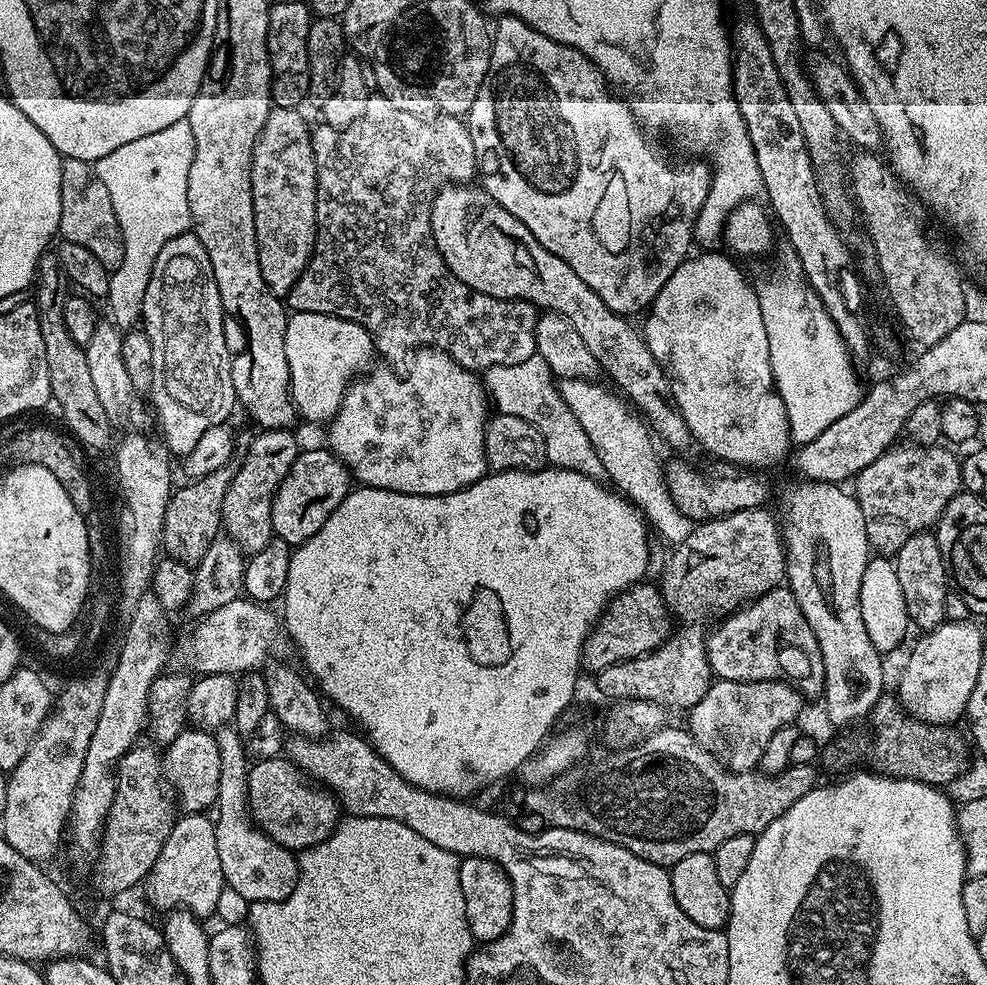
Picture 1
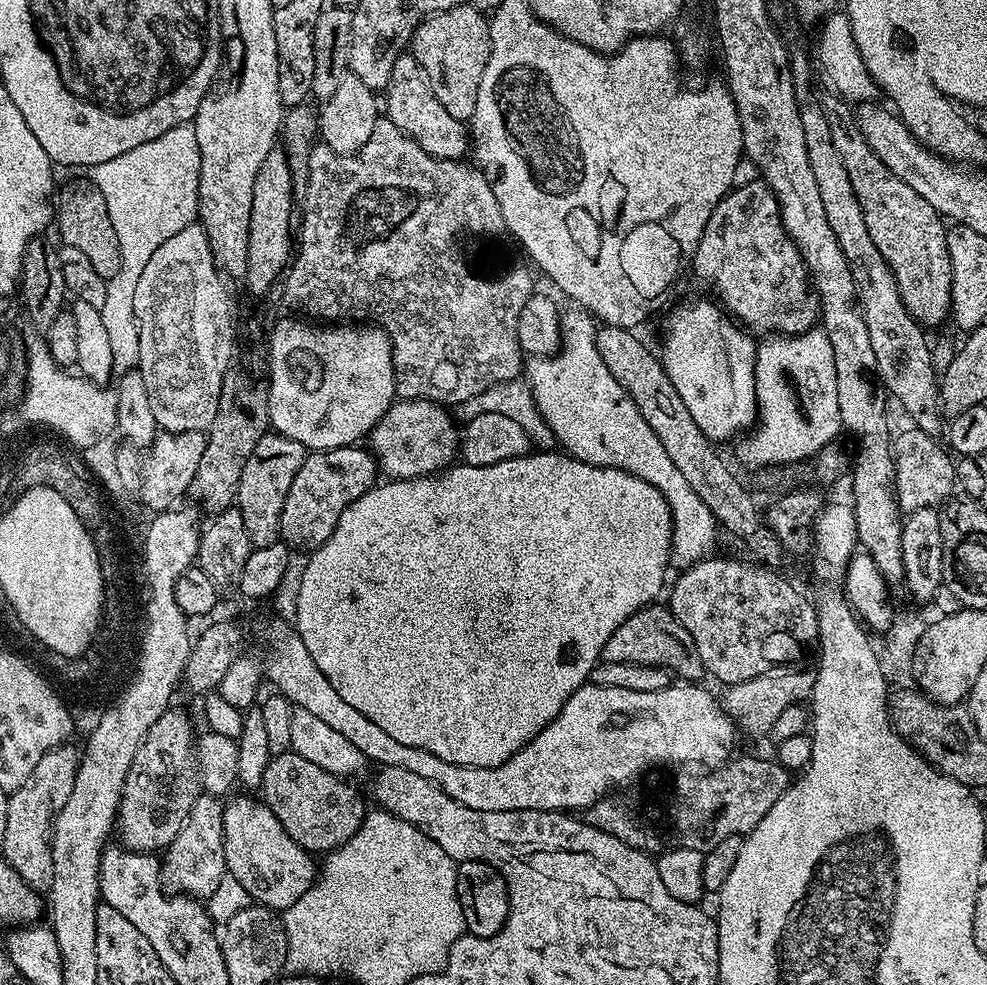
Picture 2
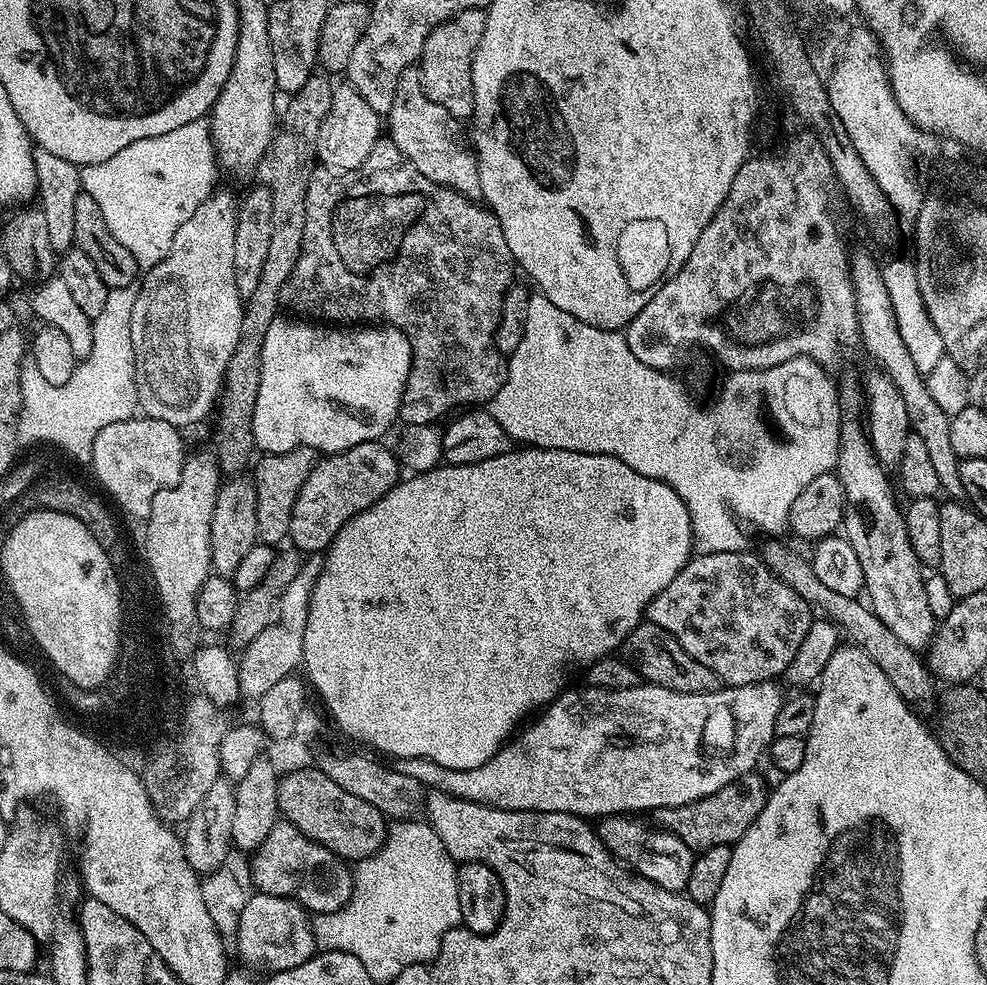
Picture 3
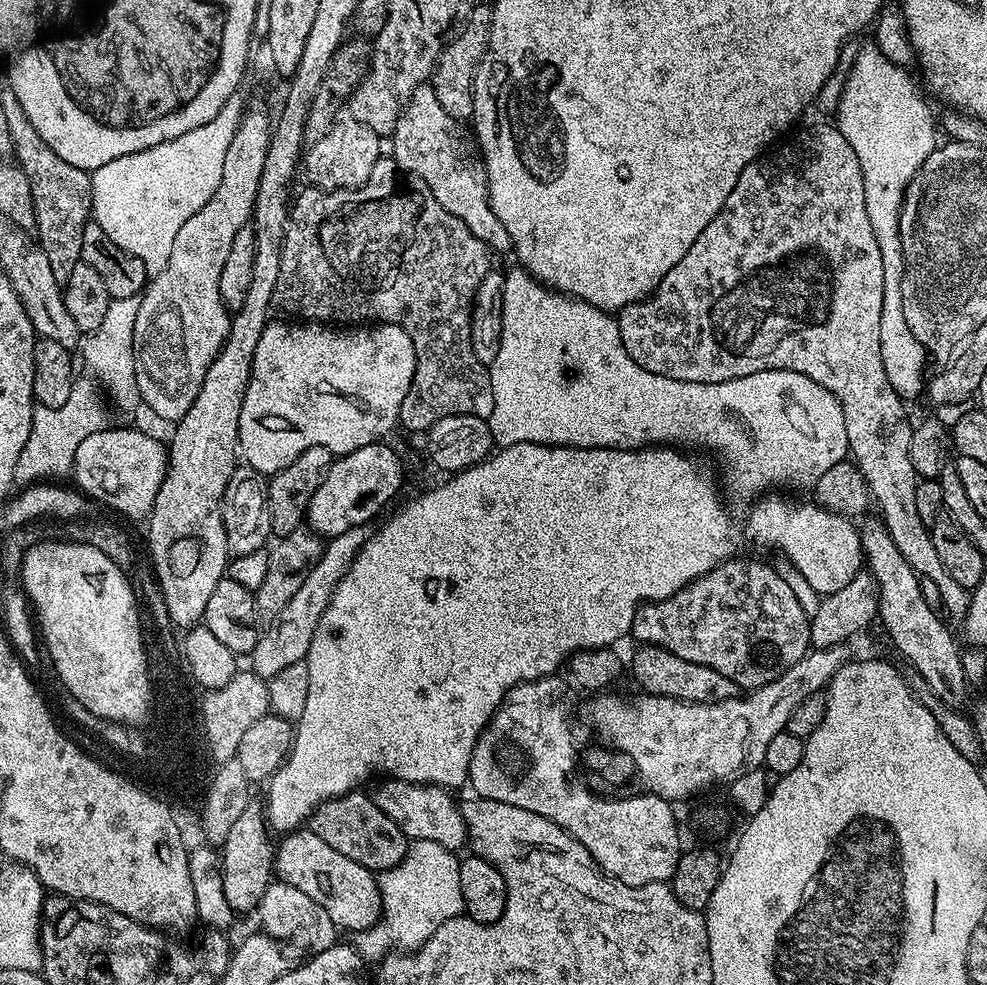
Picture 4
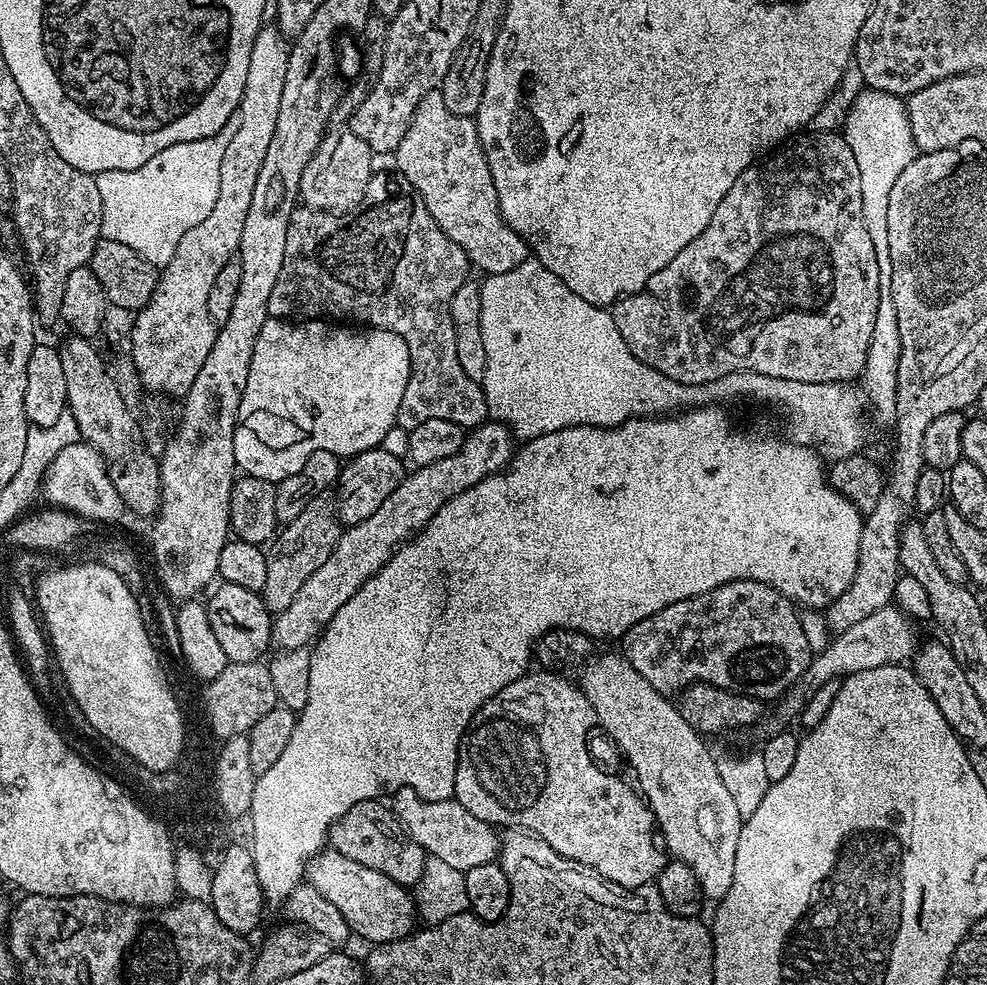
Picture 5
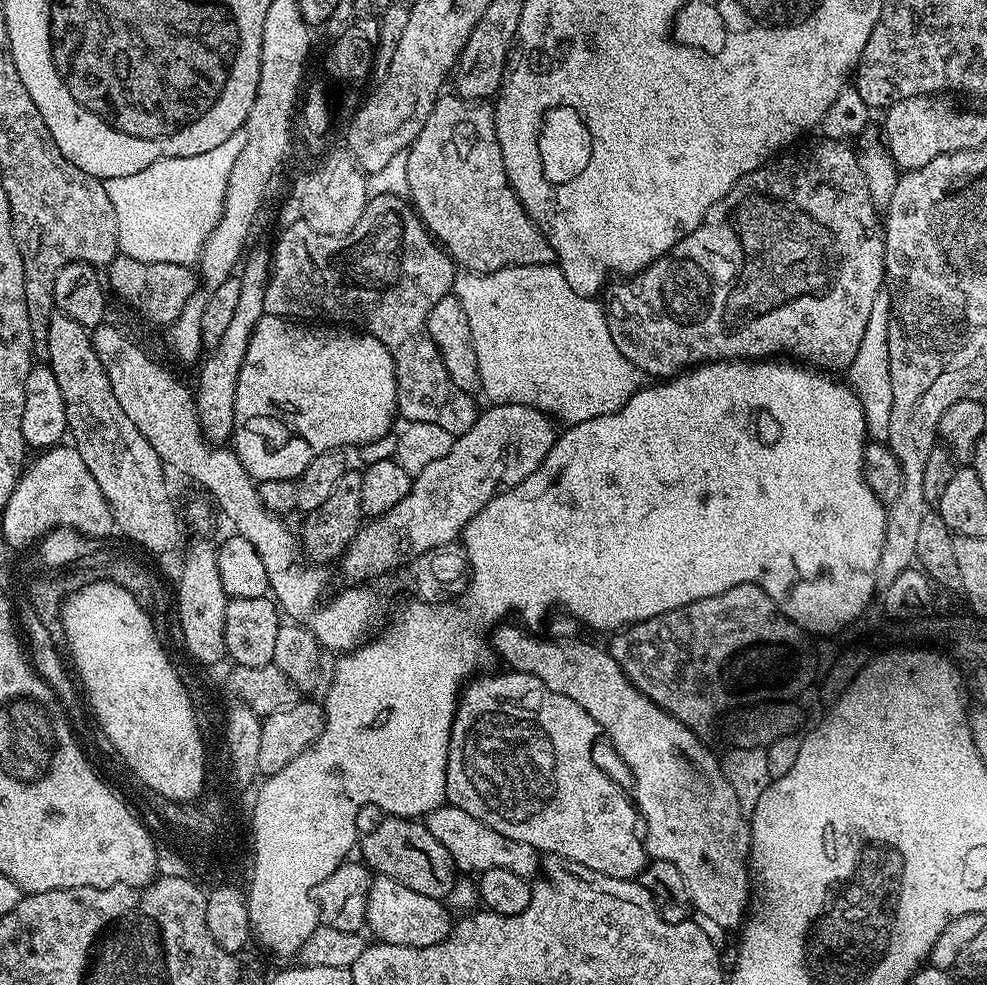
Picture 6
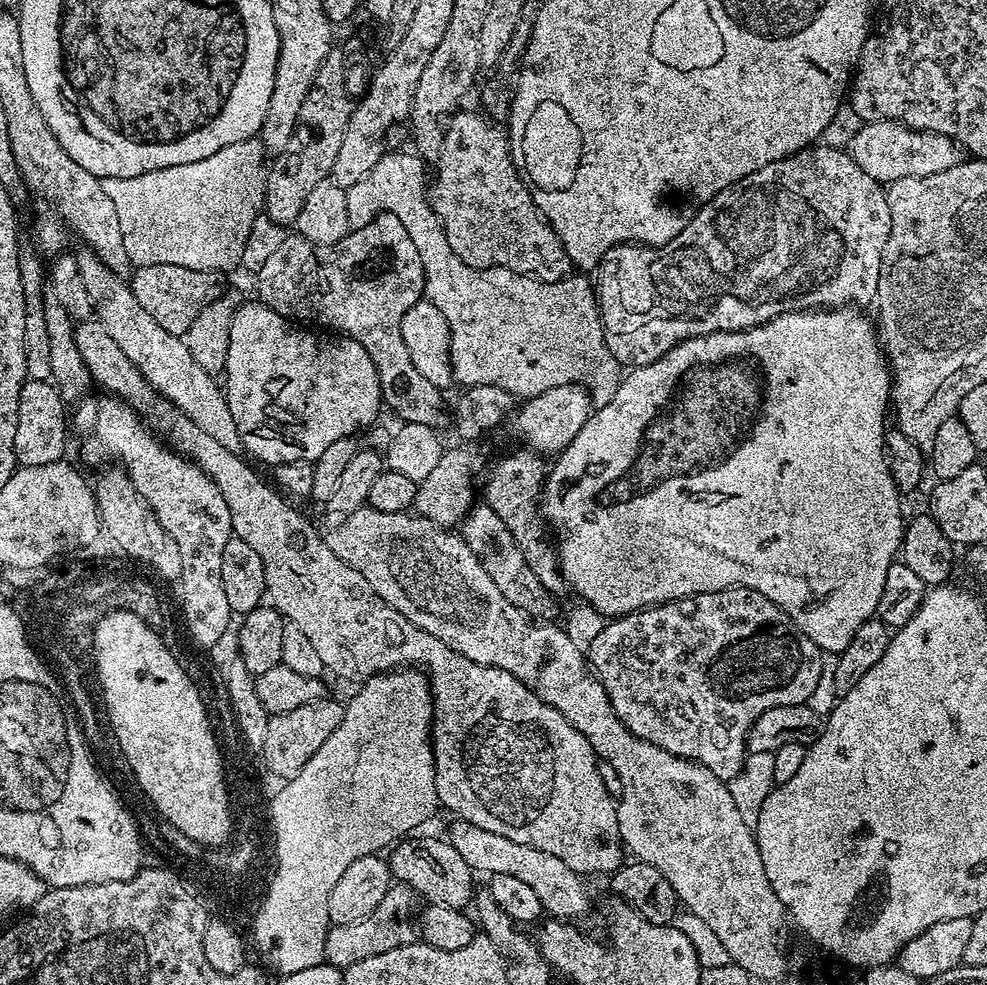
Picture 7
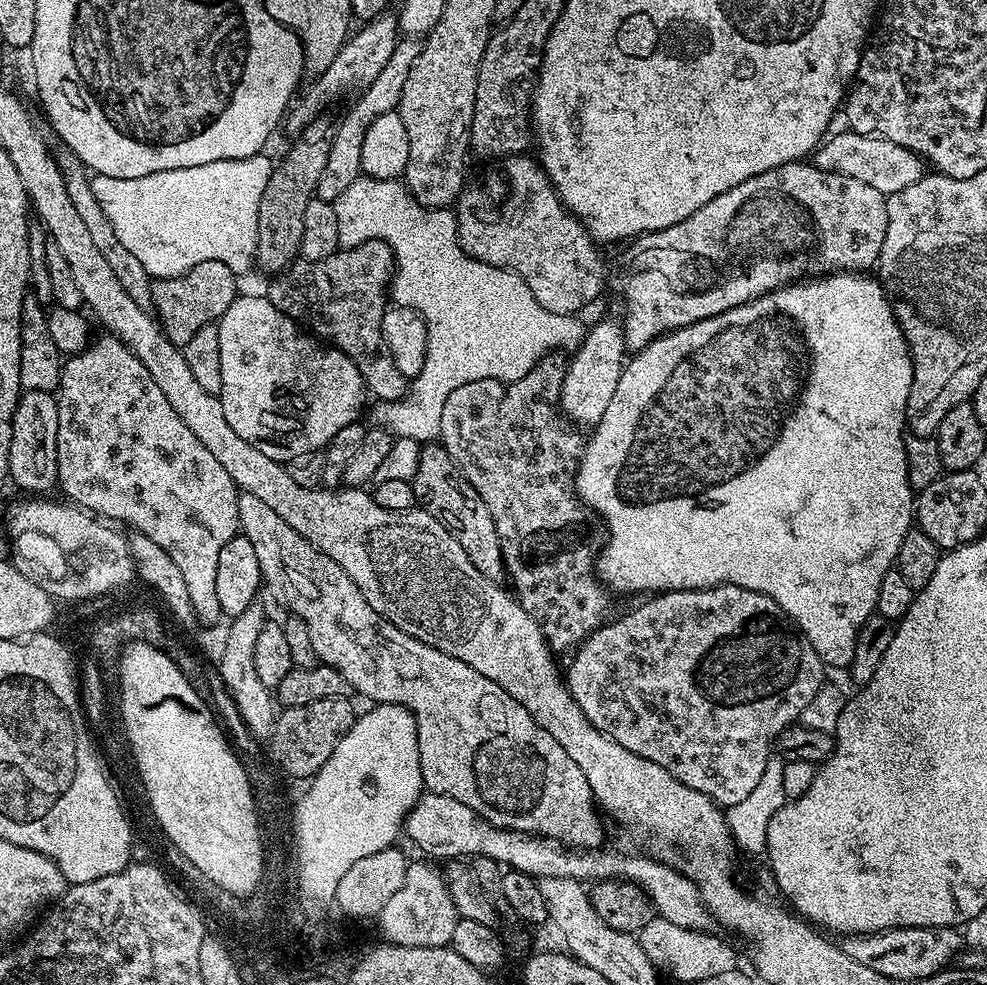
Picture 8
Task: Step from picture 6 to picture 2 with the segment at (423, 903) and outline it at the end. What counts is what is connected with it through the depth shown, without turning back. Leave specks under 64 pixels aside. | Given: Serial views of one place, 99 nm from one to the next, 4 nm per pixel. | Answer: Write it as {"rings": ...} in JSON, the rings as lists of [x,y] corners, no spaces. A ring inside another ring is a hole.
{"rings":[[[250,794],[240,795],[244,796],[233,795],[224,805],[224,867],[227,875],[236,878],[251,899],[263,907],[283,910],[294,906],[294,902],[298,902],[298,898],[302,898],[302,894],[306,894],[315,882],[318,875],[317,861],[312,861],[315,860],[313,853],[298,846],[298,842],[286,834],[282,822],[278,822],[267,804],[259,799],[254,800]]]}

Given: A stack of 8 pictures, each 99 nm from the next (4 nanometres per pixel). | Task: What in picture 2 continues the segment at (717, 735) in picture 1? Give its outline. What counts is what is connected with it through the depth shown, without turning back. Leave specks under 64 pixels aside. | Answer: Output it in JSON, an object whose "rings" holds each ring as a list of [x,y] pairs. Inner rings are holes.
{"rings":[[[781,666],[772,668],[758,678],[750,678],[746,682],[723,689],[722,707],[743,735],[745,732],[748,736],[767,737],[771,733],[775,720],[782,715],[782,710],[786,710],[786,706],[811,701],[816,673],[809,669],[807,672],[806,669],[800,667]]]}

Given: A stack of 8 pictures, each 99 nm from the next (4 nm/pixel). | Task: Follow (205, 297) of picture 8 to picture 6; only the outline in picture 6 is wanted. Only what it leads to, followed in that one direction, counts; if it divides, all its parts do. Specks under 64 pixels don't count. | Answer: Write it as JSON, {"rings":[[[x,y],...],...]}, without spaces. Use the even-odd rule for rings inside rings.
{"rings":[[[117,254],[106,265],[106,284],[113,297],[116,295],[122,303],[129,304],[138,315],[167,326],[174,323],[178,314],[182,314],[186,302],[190,302],[190,298],[198,291],[198,276],[186,264],[142,262],[138,258]]]}

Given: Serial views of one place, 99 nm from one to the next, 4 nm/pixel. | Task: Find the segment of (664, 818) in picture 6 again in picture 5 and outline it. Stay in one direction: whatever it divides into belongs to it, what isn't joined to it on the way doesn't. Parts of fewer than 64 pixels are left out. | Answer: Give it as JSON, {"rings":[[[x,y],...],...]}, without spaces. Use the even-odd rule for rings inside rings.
{"rings":[[[597,655],[591,662],[583,665],[581,672],[584,673],[581,674],[580,680],[578,679],[578,687],[584,691],[586,698],[594,706],[599,727],[601,729],[604,727],[612,735],[613,742],[624,751],[624,756],[628,759],[629,766],[636,771],[637,781],[635,780],[635,783],[638,785],[639,791],[642,793],[648,807],[652,810],[659,835],[662,837],[663,845],[675,859],[681,860],[683,864],[688,864],[690,870],[694,870],[694,878],[698,878],[700,888],[704,891],[705,897],[709,901],[718,902],[724,897],[726,890],[730,890],[730,882],[734,882],[734,858],[738,854],[738,834],[740,833],[742,819],[738,812],[737,803],[734,802],[733,795],[730,794],[729,790],[726,790],[726,785],[722,782],[722,777],[716,765],[717,757],[704,745],[705,737],[690,726],[690,722],[685,718],[683,711],[677,705],[675,708],[668,701],[671,699],[665,693],[654,690],[654,686],[650,686],[650,682],[646,682],[646,678],[642,678],[642,674],[638,674],[638,670],[634,670],[632,663],[623,655]]]}

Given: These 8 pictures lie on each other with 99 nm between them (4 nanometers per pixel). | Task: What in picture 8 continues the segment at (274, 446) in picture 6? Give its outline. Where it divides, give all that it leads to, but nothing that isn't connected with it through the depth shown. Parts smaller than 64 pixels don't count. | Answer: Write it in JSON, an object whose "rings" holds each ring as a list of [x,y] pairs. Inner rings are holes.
{"rings":[[[240,294],[237,295],[234,302],[230,302],[226,314],[222,314],[218,321],[218,354],[222,354],[222,390],[219,395],[222,402],[222,414],[226,418],[226,422],[230,422],[234,434],[238,434],[238,438],[246,438],[246,442],[250,442],[250,446],[254,446],[254,450],[262,450],[262,454],[266,454],[266,458],[287,462],[298,458],[298,454],[320,452],[327,449],[334,434],[338,434],[338,430],[342,430],[342,426],[350,426],[361,419],[360,411],[364,408],[366,389],[362,382],[362,374],[358,374],[358,366],[354,366],[351,358],[339,348],[325,346],[315,335],[302,330],[301,325],[297,324],[295,320],[273,306],[268,301],[267,295],[244,296],[244,294]]]}

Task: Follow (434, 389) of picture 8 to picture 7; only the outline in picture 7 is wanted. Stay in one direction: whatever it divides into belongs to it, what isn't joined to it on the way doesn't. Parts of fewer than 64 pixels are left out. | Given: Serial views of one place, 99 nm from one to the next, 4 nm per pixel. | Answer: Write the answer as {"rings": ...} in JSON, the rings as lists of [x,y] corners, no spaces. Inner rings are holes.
{"rings":[[[385,151],[383,158],[376,163],[374,170],[370,170],[370,174],[366,174],[366,178],[347,188],[348,226],[352,230],[366,226],[379,212],[393,212],[398,222],[406,226],[406,234],[410,234],[424,267],[423,295],[442,310],[450,326],[452,374],[455,383],[460,386],[498,386],[513,398],[537,396],[546,390],[554,390],[554,386],[579,384],[588,389],[593,405],[608,404],[620,385],[622,365],[612,357],[604,344],[600,305],[589,281],[587,284],[580,277],[583,275],[576,274],[571,278],[547,284],[523,272],[512,272],[508,268],[475,268],[462,262],[462,258],[458,258],[458,254],[450,250],[450,242],[446,242],[446,230],[442,230],[442,222],[434,214],[426,195],[425,161],[415,151],[404,151]]]}

